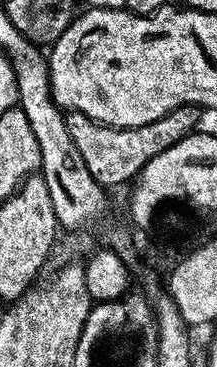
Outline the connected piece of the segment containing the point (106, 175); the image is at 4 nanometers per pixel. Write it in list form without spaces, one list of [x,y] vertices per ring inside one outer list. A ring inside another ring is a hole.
[[[78,113],[66,116],[69,137],[73,137],[73,145],[77,145],[77,153],[81,153],[81,161],[85,161],[85,169],[93,173],[93,177],[104,189],[119,187],[122,183],[130,184],[138,176],[139,170],[153,157],[165,153],[173,145],[177,145],[187,135],[196,130],[199,119],[191,113],[172,113],[164,119],[153,121],[140,127],[107,127],[104,123],[95,123],[89,117]]]

